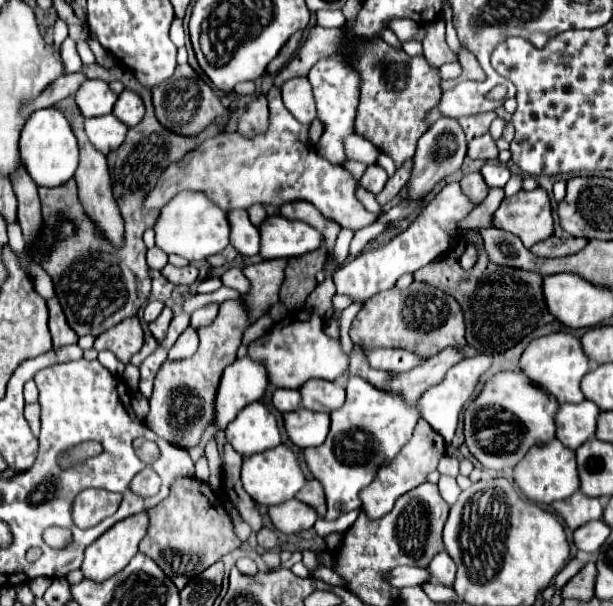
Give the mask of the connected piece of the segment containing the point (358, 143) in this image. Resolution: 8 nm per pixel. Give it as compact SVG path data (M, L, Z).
M353 135L351 139L347 139L347 157L349 159L371 165L377 161L377 155L379 155L379 149L375 149L375 145L369 143L367 139L363 139L359 135Z

